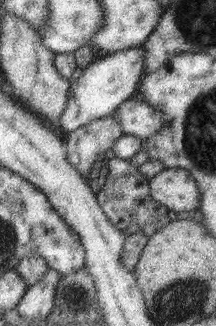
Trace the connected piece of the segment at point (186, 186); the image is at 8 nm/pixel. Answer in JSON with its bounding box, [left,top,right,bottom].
[149,168,199,213]

